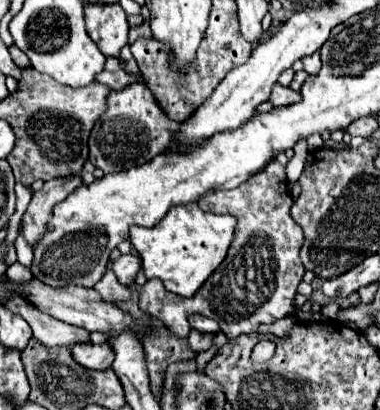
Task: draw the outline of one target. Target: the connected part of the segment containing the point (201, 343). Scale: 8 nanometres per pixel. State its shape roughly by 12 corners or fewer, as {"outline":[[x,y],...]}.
{"outline":[[191,329],[187,341],[195,353],[211,347],[211,333]]}

